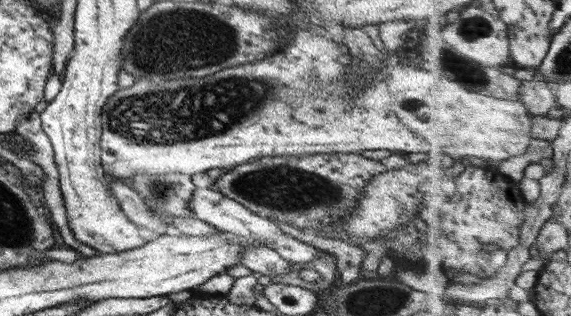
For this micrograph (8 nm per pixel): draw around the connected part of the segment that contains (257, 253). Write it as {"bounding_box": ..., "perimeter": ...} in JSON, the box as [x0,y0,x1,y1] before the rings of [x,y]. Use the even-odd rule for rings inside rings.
{"bounding_box":[239,245,290,277],"perimeter":[[[263,245],[246,247],[242,251],[239,263],[243,267],[249,268],[252,272],[261,273],[265,277],[272,277],[278,275],[281,277],[290,270],[290,263],[285,261],[276,251]]]}

